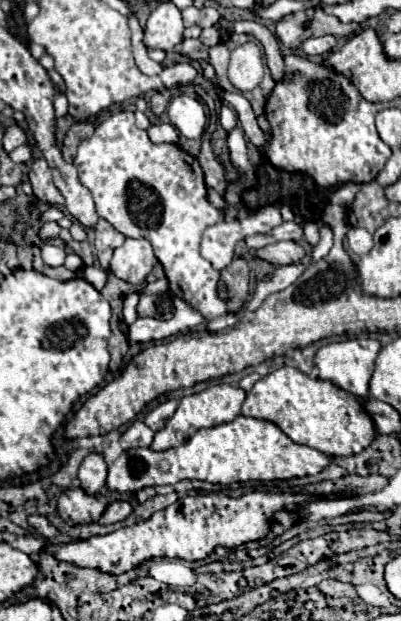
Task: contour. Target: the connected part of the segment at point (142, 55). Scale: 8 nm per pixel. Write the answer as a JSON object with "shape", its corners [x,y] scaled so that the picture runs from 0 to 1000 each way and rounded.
{"shape":[[[324,26],[319,35],[324,35],[324,48],[329,48],[329,84],[334,84],[344,110],[359,119],[369,119],[369,122],[399,119],[404,116],[404,103],[394,103],[394,100],[384,100],[384,97],[369,93],[369,84],[364,84],[364,77],[354,71],[354,42],[344,39],[339,26]]]}

